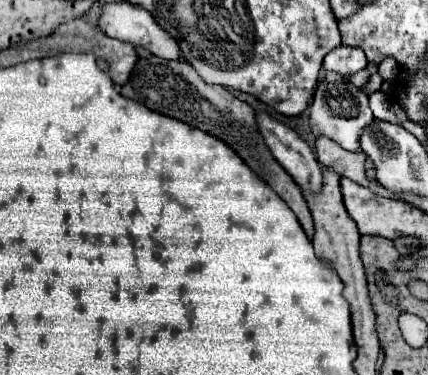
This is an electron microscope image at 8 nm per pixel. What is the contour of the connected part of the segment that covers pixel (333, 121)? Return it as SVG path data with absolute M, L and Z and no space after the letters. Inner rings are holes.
M324 72L324 76L320 78L318 88L314 92L312 106L310 106L312 134L316 138L326 136L350 152L360 152L362 148L358 144L358 134L372 120L374 120L374 116L368 106L368 96L358 86L354 86L348 80L348 76L342 76L338 72Z

